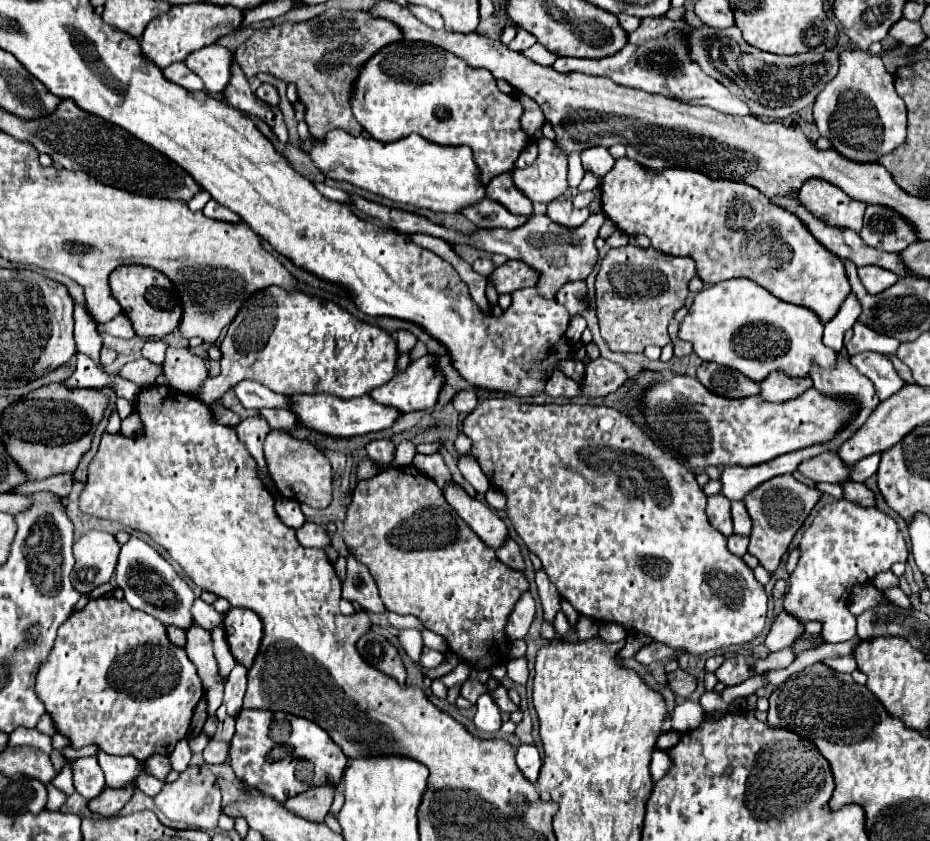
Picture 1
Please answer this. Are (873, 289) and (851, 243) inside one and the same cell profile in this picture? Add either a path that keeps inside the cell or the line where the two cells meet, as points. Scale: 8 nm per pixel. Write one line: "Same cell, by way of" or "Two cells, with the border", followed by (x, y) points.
Two cells, with the border (857, 268), (865, 266), (878, 266), (882, 269), (890, 270), (894, 273), (897, 273), (901, 278)

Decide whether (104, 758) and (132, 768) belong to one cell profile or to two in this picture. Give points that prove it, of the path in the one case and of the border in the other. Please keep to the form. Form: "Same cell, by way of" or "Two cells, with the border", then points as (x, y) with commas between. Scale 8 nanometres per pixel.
Same cell, by way of (128, 772)

